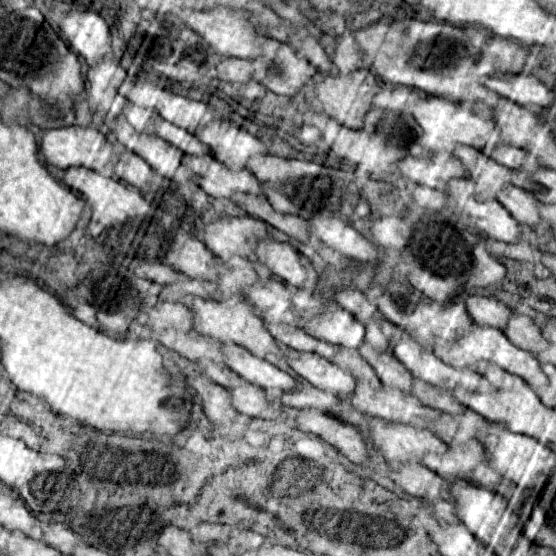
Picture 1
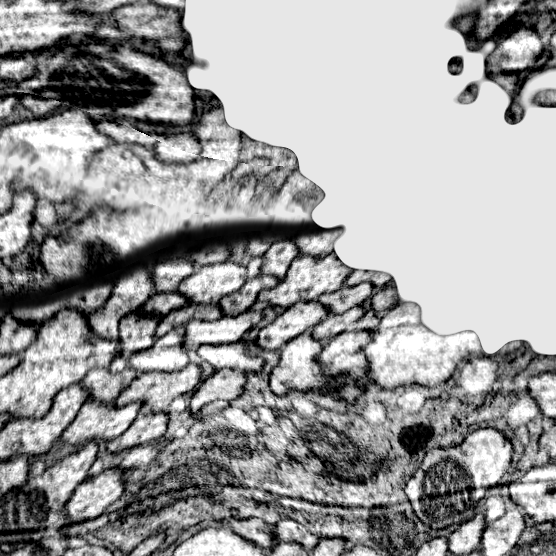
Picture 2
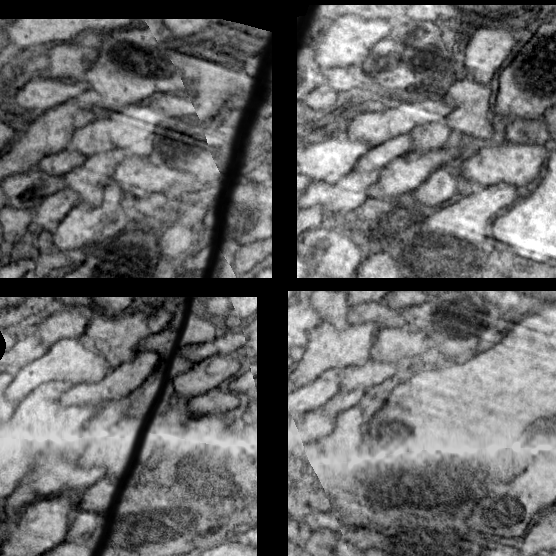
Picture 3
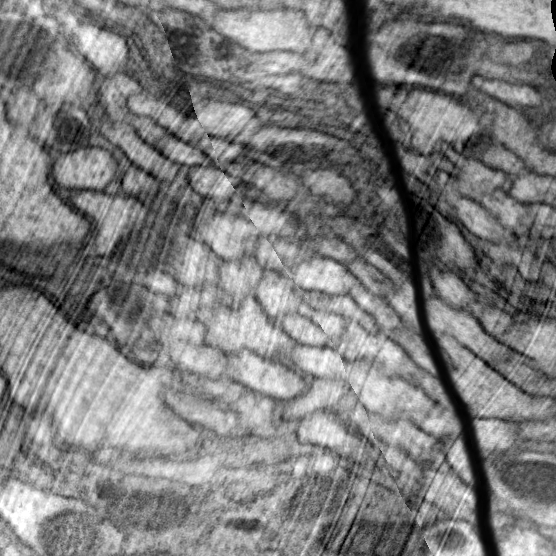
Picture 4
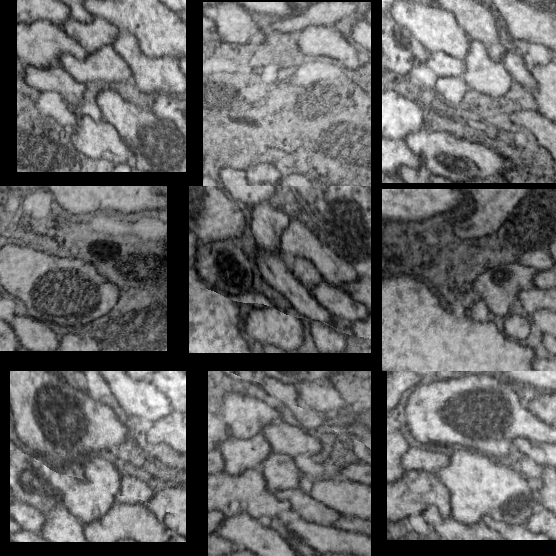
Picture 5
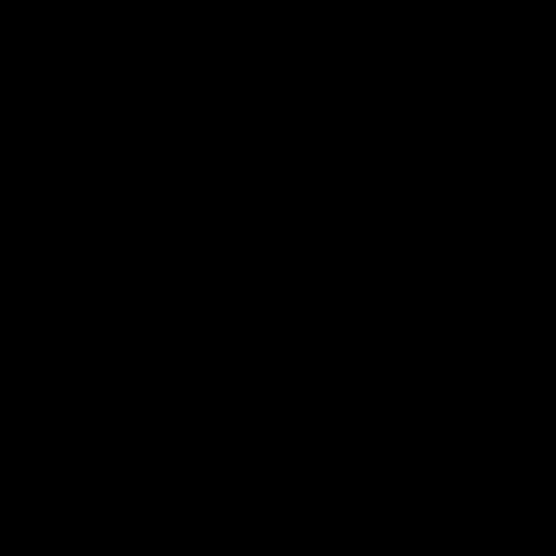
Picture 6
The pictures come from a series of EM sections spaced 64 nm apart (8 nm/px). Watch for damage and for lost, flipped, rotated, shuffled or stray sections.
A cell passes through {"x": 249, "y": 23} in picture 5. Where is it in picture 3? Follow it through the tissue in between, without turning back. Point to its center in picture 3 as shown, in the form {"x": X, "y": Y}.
{"x": 310, "y": 426}

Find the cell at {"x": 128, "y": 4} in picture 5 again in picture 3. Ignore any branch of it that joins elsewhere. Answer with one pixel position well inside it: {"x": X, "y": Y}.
{"x": 38, "y": 420}

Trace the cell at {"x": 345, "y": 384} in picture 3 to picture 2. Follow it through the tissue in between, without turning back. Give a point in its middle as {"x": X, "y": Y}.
{"x": 346, "y": 298}

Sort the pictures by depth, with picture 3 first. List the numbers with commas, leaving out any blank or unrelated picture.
3, 1, 4, 5, 2

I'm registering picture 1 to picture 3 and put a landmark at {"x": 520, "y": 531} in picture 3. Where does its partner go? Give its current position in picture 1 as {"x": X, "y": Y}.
{"x": 32, "y": 505}

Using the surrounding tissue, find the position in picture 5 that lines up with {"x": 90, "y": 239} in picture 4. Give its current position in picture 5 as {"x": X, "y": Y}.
{"x": 476, "y": 218}

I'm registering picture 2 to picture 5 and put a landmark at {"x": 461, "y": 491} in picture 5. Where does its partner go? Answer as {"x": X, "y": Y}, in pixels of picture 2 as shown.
{"x": 89, "y": 149}

